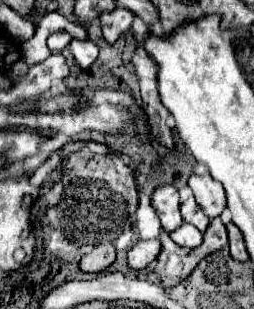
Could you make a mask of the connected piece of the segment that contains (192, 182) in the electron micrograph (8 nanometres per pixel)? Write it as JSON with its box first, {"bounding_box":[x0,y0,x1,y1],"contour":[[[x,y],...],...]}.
{"bounding_box":[188,174,226,218],"contour":[[[192,174],[188,180],[188,186],[192,188],[196,202],[206,212],[208,218],[216,218],[224,212],[224,208],[226,208],[224,188],[210,174],[202,174],[202,176]]]}

